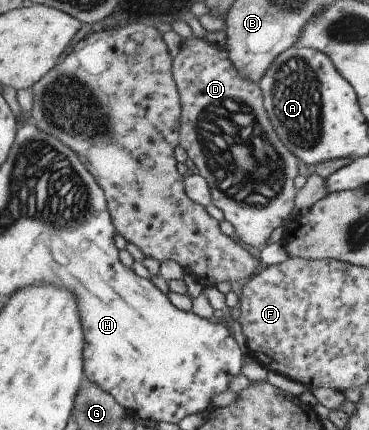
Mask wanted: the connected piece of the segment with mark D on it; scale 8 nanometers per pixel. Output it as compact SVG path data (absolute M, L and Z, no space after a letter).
M189 32L183 34L181 40L180 50L177 55L172 59L172 72L173 80L176 84L176 89L180 100L180 127L178 128L178 145L186 150L186 155L189 160L193 162L197 168L197 172L201 175L201 178L205 179L210 192L210 202L215 205L223 213L223 218L227 221L234 230L234 235L247 246L253 246L261 250L267 245L267 239L271 236L271 232L279 226L283 226L285 218L292 212L294 198L296 195L295 186L293 186L293 178L297 175L297 159L287 147L275 136L273 128L271 128L267 116L265 116L265 110L261 106L261 92L257 85L252 82L246 81L238 72L233 68L233 65L229 62L227 51L216 48L213 44L208 44L205 40L194 37L191 38Z

